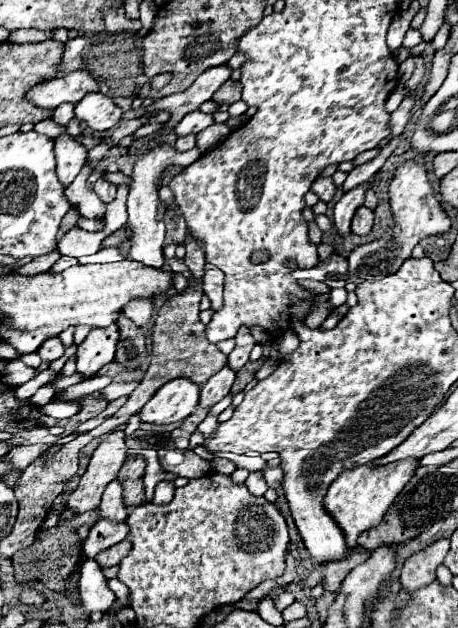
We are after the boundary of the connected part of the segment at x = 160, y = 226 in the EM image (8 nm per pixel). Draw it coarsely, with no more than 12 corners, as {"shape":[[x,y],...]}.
{"shape":[[158,145],[140,155],[130,183],[134,261],[162,267],[168,207],[158,189],[166,167],[202,153]]}

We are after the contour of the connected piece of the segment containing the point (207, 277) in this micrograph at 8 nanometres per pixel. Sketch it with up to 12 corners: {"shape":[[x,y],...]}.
{"shape":[[206,263],[202,287],[212,309],[220,309],[224,273]]}

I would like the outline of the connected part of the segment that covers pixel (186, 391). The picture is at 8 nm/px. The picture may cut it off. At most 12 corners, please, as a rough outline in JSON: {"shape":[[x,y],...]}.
{"shape":[[168,381],[140,411],[142,423],[176,423],[198,405],[200,387]]}

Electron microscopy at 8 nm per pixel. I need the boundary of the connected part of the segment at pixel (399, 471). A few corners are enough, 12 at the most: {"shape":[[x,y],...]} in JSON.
{"shape":[[416,459],[344,471],[324,507],[348,549],[380,525]]}

